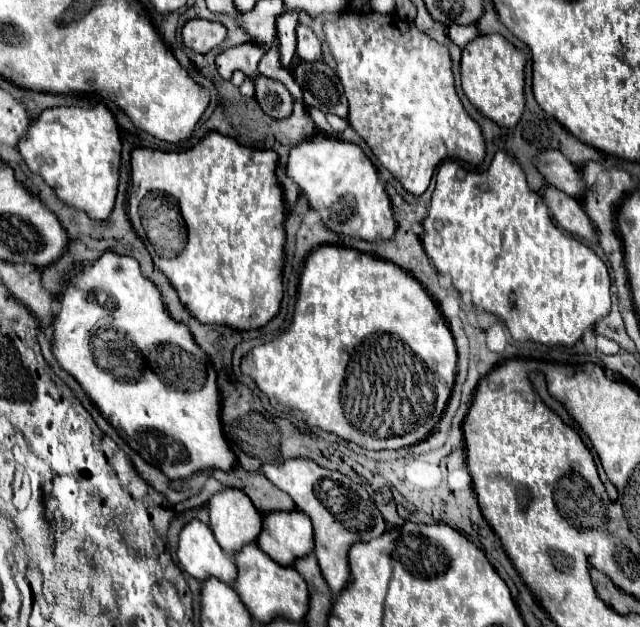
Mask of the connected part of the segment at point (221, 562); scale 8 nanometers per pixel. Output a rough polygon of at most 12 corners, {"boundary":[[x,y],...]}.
{"boundary":[[191,520],[181,530],[177,558],[201,582],[235,582],[233,556],[211,528]]}

